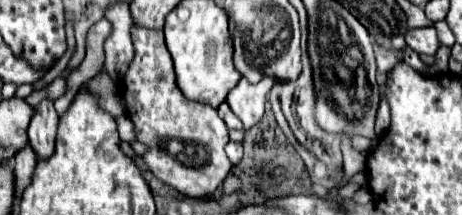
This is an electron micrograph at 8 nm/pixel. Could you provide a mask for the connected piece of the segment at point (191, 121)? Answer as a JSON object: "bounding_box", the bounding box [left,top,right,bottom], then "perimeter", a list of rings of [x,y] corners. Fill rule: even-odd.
{"bounding_box":[122,27,232,197],"perimeter":[[[132,27],[132,41],[134,41],[136,55],[134,55],[134,61],[130,63],[130,69],[122,77],[122,99],[124,99],[124,107],[128,111],[128,117],[136,125],[138,141],[142,141],[150,147],[150,151],[144,155],[146,165],[158,179],[162,179],[164,183],[168,183],[170,187],[174,187],[176,191],[180,191],[188,197],[206,197],[206,195],[214,193],[232,169],[232,163],[228,161],[228,157],[224,153],[224,147],[228,143],[228,127],[218,117],[214,107],[190,101],[182,95],[182,91],[176,85],[172,59],[164,45],[162,31]]]}

